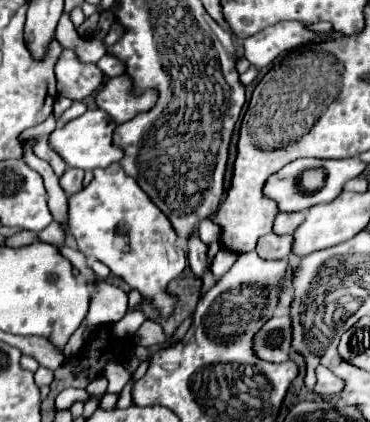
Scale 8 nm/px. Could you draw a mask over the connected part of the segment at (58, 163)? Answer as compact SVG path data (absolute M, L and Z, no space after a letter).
M40 136L40 138L36 140L36 144L34 144L34 154L36 154L38 158L46 160L46 162L54 168L54 172L56 172L58 176L64 174L66 162L52 150L52 146L48 146L48 136Z

